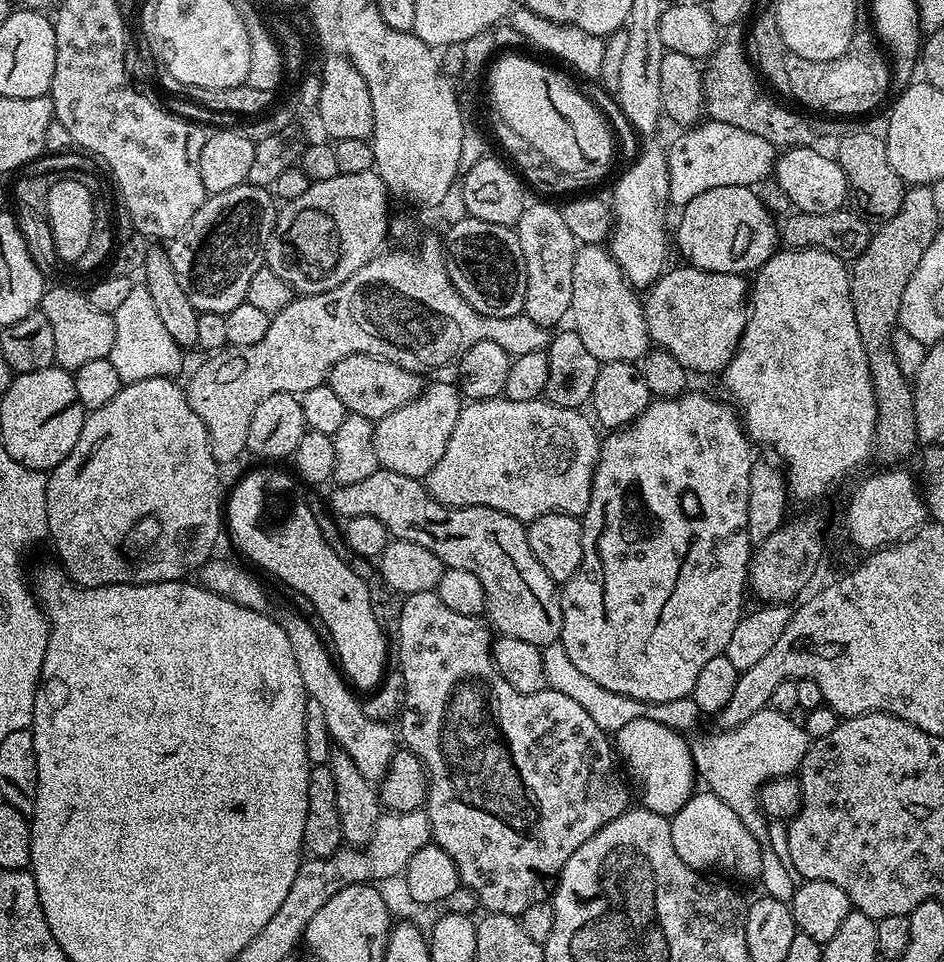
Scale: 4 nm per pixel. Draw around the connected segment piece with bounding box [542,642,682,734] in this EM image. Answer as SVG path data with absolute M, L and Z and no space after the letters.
M560 643L548 644L542 651L544 653L542 666L546 670L547 687L558 694L566 694L566 698L574 698L574 702L578 702L578 706L582 706L582 710L586 710L586 714L590 714L590 718L594 718L594 722L598 722L598 726L604 732L615 734L622 729L622 726L634 719L654 719L672 729L681 727L681 701L647 704L629 696L614 694L614 690L606 690L604 686L598 686L598 682L586 678L586 674L582 674L582 670L578 670L578 666L570 662L566 650Z

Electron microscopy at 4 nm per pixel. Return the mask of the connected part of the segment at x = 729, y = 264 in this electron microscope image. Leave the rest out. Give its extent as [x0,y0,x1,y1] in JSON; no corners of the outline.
[674,186,778,274]

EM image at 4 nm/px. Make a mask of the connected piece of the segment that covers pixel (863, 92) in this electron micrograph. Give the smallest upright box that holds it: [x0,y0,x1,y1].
[784,14,892,116]

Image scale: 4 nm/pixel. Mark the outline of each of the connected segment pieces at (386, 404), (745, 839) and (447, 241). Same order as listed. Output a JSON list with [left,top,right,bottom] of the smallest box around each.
[[326,354,426,422],[670,790,762,881],[442,214,526,318]]

